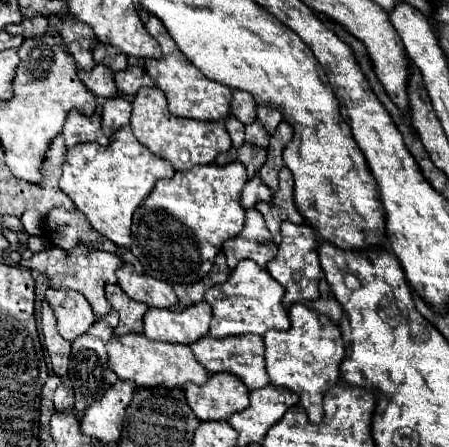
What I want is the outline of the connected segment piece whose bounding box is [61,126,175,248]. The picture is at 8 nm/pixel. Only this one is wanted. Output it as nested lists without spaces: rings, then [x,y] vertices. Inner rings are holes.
[[[123,126],[111,136],[109,146],[87,142],[67,148],[61,174],[61,190],[75,202],[75,206],[87,216],[87,220],[99,234],[107,236],[119,246],[129,248],[133,212],[153,190],[155,182],[159,178],[169,178],[171,172],[175,170],[165,158],[159,158],[151,150],[147,150],[133,136],[131,128]]]

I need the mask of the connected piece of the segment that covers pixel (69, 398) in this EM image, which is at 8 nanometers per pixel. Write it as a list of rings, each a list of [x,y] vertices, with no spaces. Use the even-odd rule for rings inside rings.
[[[61,384],[61,386],[55,390],[53,404],[55,404],[55,408],[57,408],[57,410],[63,410],[63,408],[73,408],[73,394],[71,394],[71,386]]]

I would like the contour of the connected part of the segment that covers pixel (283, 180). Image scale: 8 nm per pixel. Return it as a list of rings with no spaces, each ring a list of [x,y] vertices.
[[[285,166],[279,172],[279,190],[273,194],[273,198],[269,202],[259,202],[255,208],[263,214],[267,228],[273,234],[275,244],[281,242],[279,226],[281,226],[283,220],[305,224],[303,216],[297,214],[297,208],[293,204],[293,174]]]

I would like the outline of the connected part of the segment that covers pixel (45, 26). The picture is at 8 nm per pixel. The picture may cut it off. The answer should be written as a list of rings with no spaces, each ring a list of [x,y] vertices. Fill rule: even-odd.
[[[37,14],[35,18],[23,18],[19,24],[9,24],[5,28],[9,34],[21,34],[23,38],[33,38],[33,36],[43,36],[51,30],[47,16]]]

